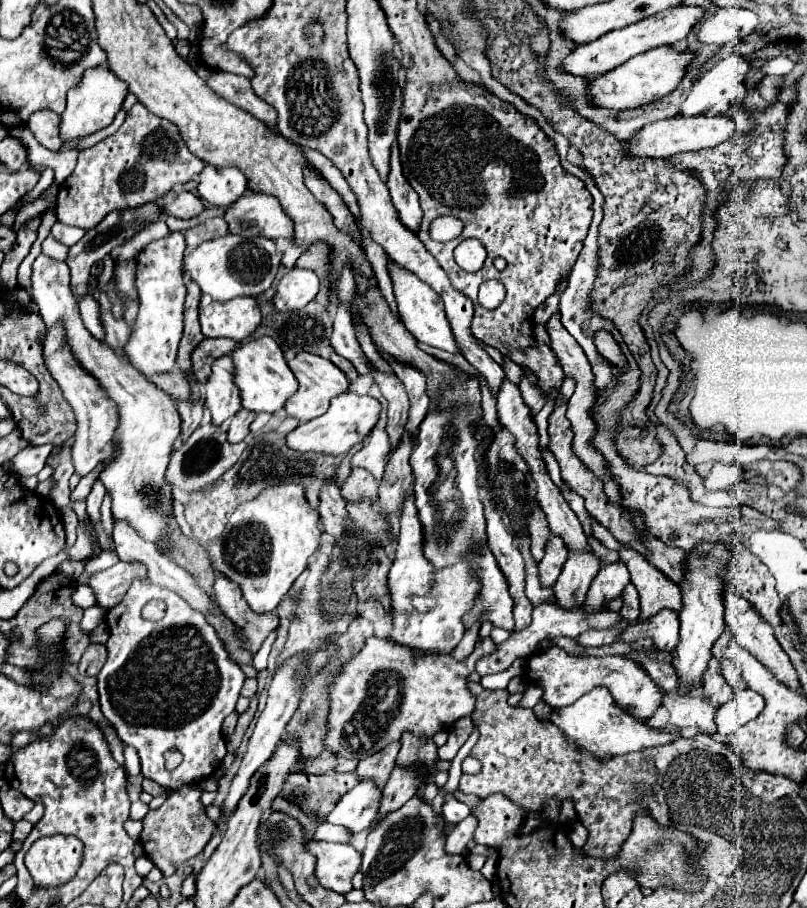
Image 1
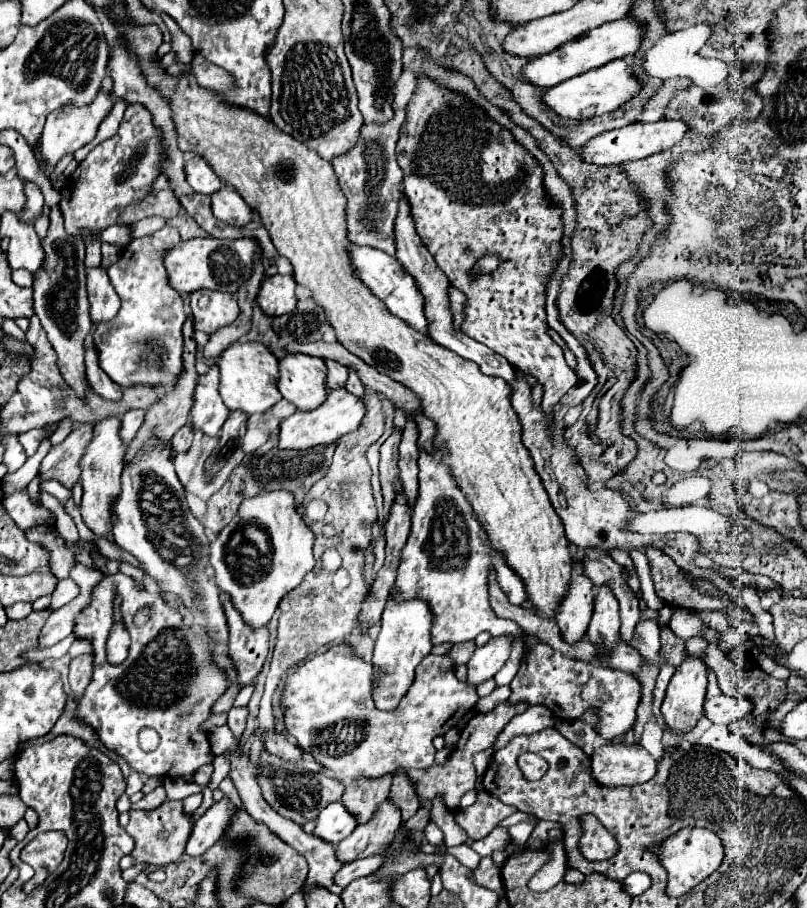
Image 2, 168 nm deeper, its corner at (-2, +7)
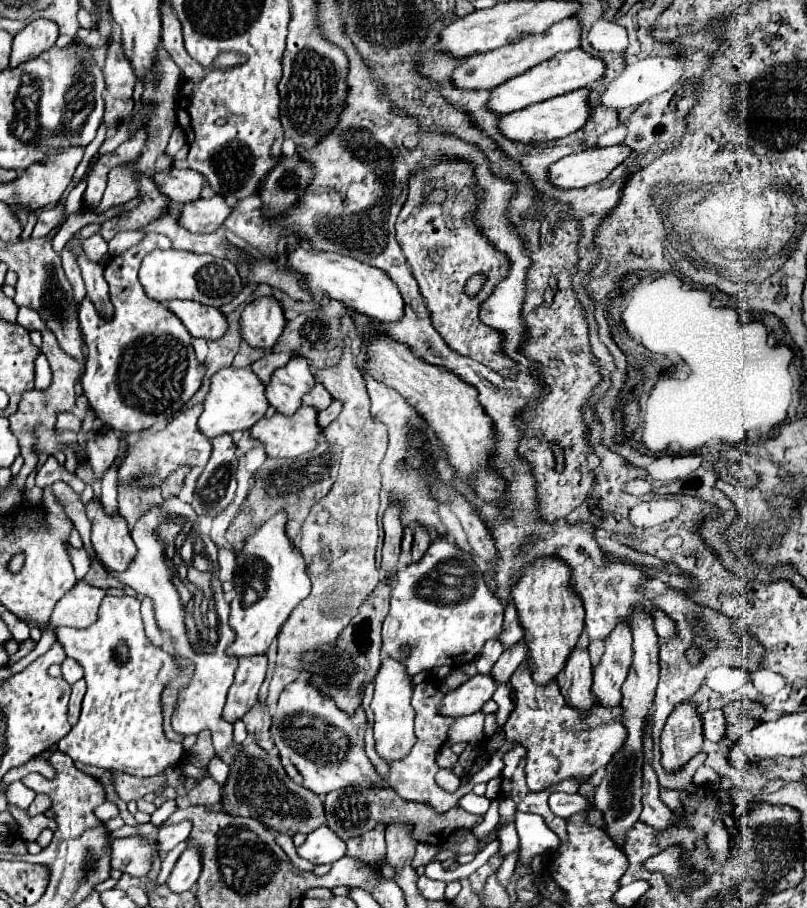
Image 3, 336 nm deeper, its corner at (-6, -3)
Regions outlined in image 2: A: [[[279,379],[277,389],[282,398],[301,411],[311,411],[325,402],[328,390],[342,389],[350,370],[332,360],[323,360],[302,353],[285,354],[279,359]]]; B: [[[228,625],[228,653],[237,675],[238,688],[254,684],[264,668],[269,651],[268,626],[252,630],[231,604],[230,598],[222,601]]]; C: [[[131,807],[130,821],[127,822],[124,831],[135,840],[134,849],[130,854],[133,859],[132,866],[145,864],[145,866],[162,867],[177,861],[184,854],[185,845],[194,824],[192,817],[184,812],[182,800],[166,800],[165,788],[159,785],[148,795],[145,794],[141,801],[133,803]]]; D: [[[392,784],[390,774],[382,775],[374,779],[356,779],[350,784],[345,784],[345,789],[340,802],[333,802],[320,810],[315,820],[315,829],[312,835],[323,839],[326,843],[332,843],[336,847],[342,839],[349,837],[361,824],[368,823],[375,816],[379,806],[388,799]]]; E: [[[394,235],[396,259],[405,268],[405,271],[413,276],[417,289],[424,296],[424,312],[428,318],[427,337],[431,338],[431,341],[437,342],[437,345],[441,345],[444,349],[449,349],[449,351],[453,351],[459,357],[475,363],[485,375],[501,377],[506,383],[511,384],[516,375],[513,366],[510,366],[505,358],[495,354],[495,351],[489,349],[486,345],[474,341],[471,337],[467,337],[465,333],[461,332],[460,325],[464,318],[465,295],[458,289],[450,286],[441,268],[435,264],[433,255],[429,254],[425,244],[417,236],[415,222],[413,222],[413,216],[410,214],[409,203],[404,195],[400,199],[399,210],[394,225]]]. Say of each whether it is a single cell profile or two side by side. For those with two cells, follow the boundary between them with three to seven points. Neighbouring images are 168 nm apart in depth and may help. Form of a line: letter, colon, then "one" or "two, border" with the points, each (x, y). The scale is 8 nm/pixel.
A: two, border (324, 360), (324, 384), (328, 389)
B: one
C: two, border (165, 799), (151, 810), (132, 810)
D: two, border (339, 802), (351, 813), (358, 825)
E: two, border (450, 286), (448, 288), (448, 299), (451, 320), (453, 325), (459, 330)

